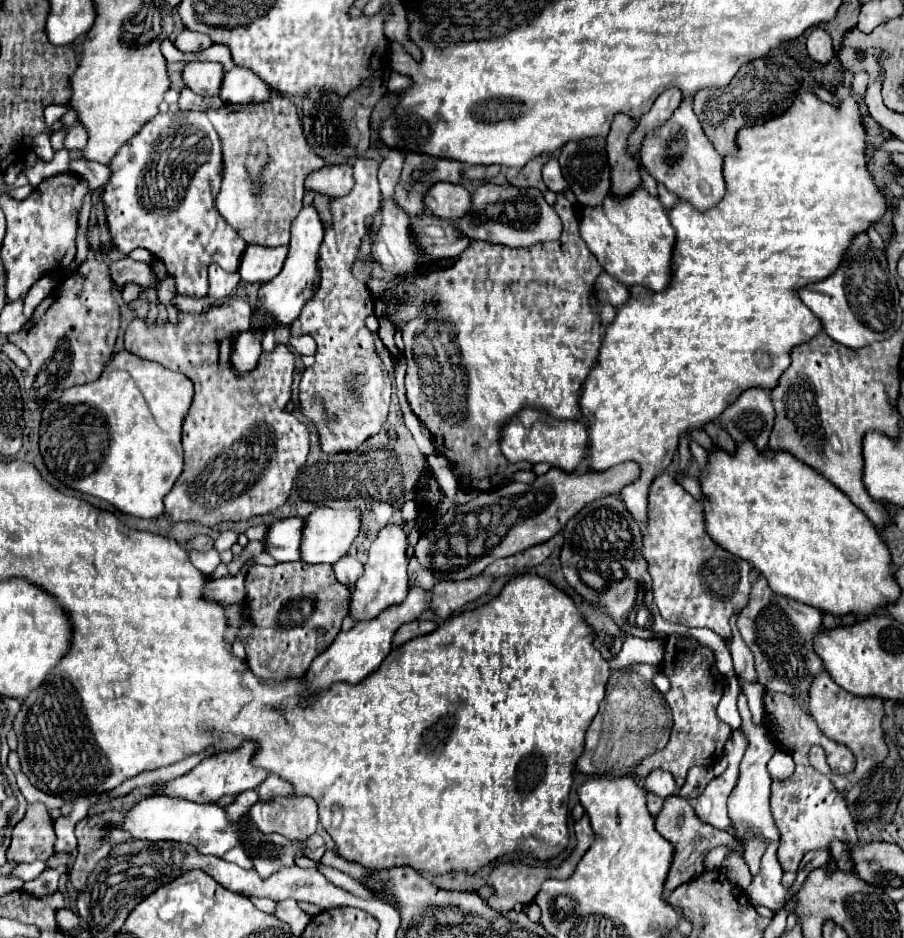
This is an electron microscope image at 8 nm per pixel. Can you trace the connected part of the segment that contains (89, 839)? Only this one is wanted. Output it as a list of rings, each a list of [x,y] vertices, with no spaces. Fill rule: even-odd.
[[[102,815],[82,819],[76,825],[76,837],[78,837],[78,855],[70,869],[70,883],[78,891],[86,887],[88,877],[96,869],[98,861],[108,857],[114,845],[134,841],[134,837],[128,831],[122,831],[120,827],[102,825]]]

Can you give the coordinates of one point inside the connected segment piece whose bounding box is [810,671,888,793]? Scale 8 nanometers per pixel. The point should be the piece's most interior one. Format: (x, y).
(834, 709)

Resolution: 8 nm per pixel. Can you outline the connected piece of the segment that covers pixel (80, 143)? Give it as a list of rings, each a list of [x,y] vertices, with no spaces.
[[[82,125],[68,127],[68,135],[66,135],[66,141],[64,141],[66,149],[82,151],[86,147],[86,143],[88,143],[88,131]]]

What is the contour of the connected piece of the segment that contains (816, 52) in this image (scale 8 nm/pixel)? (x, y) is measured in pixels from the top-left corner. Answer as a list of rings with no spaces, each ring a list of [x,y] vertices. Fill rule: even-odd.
[[[814,27],[812,33],[808,35],[808,55],[818,61],[818,63],[826,63],[834,57],[834,43],[832,43],[832,37],[820,29],[820,27]]]

